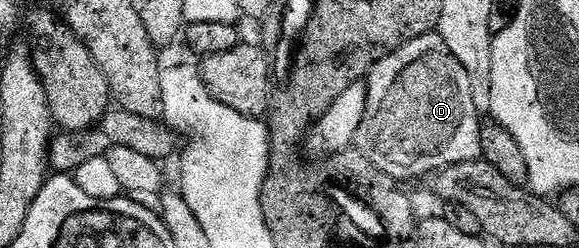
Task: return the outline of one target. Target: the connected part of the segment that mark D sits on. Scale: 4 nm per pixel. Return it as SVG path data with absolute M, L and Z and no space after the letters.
M439 34L423 35L377 58L366 76L366 86L366 111L358 125L354 147L382 173L397 181L420 179L423 175L435 176L437 171L455 163L481 158L482 119L476 116L478 108L472 100L470 77L466 77L466 69L458 65L458 57L446 49L446 41L442 41Z

